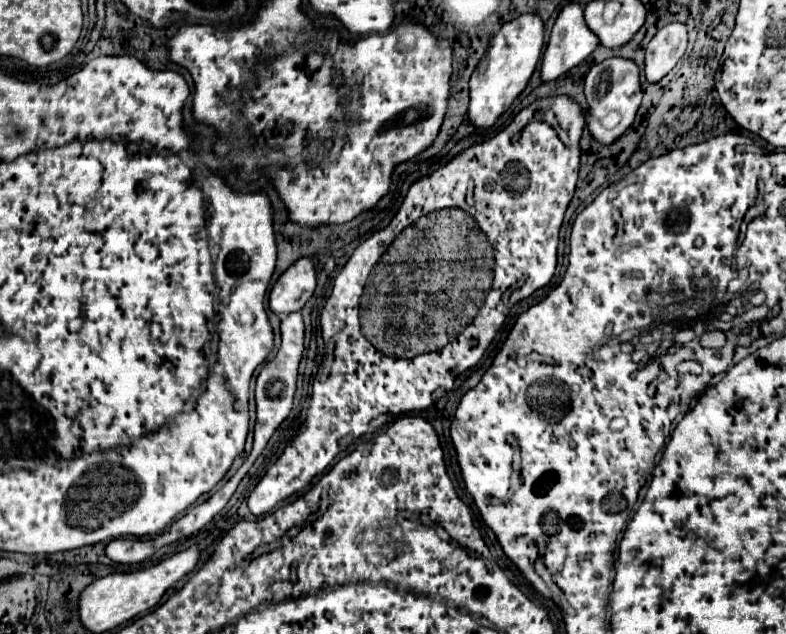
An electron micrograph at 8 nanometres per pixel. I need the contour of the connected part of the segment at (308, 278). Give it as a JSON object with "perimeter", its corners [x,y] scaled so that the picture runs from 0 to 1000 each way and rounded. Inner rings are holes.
{"perimeter":[[[382,405],[361,434],[354,437],[351,450],[344,459],[344,487],[351,497],[364,497],[372,491],[382,491],[389,475],[397,468],[402,453],[402,421],[397,409]]]}

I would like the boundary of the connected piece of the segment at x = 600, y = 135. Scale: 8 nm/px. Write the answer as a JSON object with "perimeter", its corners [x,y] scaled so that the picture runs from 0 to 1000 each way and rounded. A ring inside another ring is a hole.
{"perimeter":[[[776,90],[766,99],[756,99],[746,118],[743,150],[748,156],[748,203],[763,226],[779,226],[807,191],[817,159],[814,109],[807,96],[794,90]]]}

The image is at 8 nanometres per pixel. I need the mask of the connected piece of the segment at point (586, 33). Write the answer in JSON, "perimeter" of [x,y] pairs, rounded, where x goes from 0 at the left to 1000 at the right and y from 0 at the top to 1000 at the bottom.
{"perimeter":[[[740,5],[718,8],[710,30],[705,33],[705,43],[702,43],[692,90],[690,90],[690,128],[702,128],[702,125],[712,121],[715,115],[720,115],[723,109],[733,106],[738,96],[743,96],[761,74],[761,68],[763,68],[763,62],[746,39]]]}

